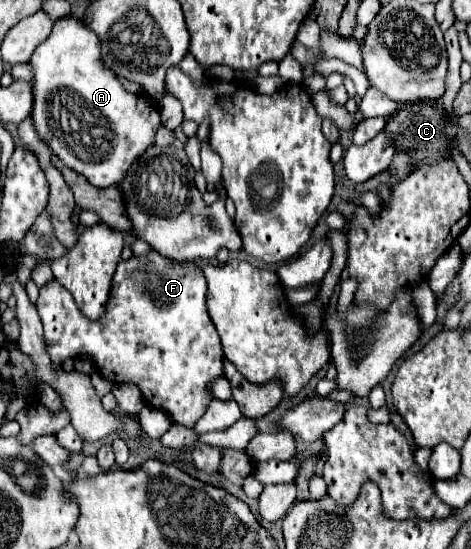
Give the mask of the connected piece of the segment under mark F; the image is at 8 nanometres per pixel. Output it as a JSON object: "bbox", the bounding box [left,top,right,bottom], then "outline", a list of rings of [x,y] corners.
{"bbox":[37,251,223,427],"outline":[[[153,251],[147,257],[131,257],[127,261],[121,261],[113,275],[105,315],[97,321],[83,317],[71,293],[63,285],[59,285],[57,279],[51,279],[39,289],[37,311],[45,329],[45,349],[53,361],[55,371],[63,369],[63,363],[67,359],[89,355],[105,379],[115,385],[137,385],[145,401],[151,407],[167,411],[175,423],[193,427],[195,421],[203,417],[211,401],[207,387],[213,379],[223,375],[223,349],[215,325],[211,323],[205,307],[205,277],[195,263],[177,263]]]}

